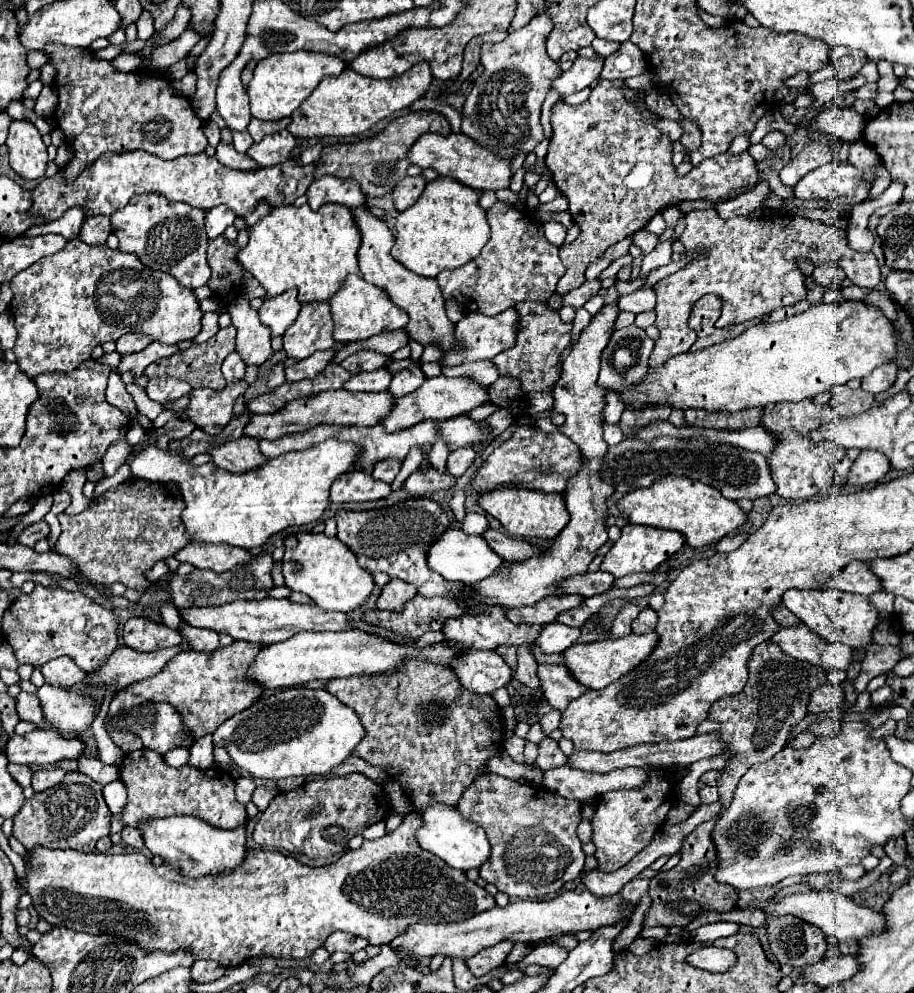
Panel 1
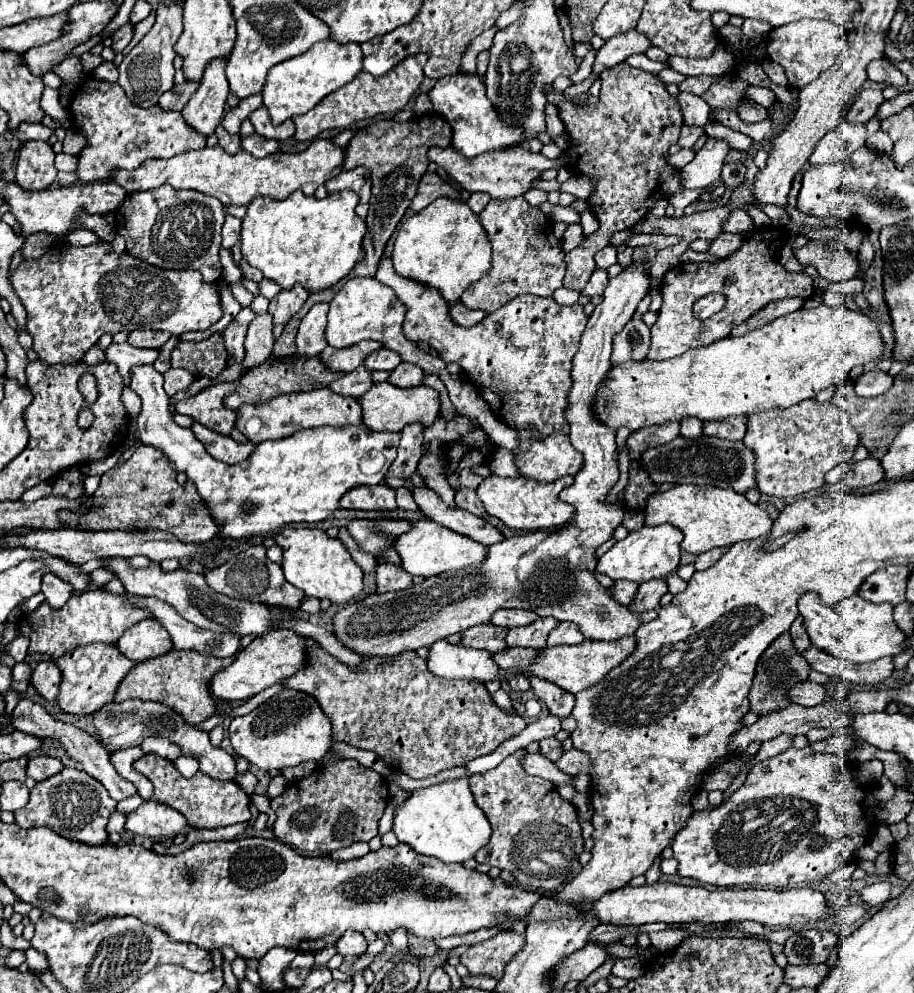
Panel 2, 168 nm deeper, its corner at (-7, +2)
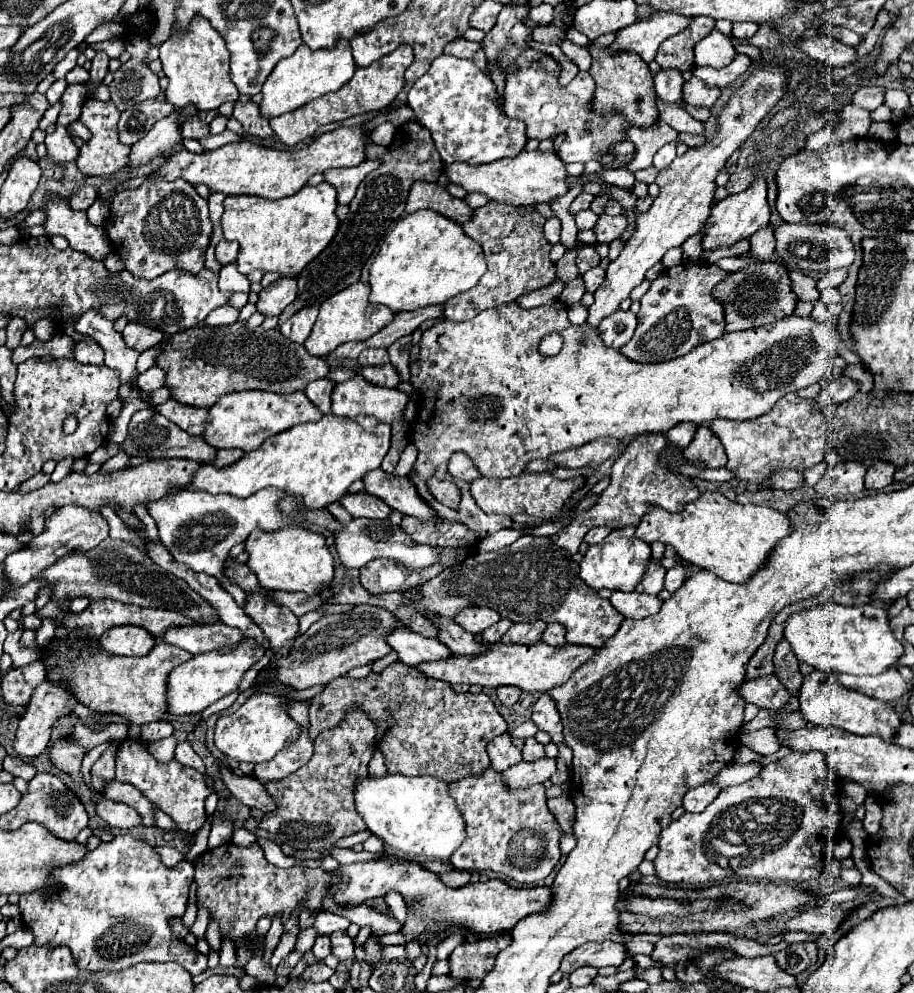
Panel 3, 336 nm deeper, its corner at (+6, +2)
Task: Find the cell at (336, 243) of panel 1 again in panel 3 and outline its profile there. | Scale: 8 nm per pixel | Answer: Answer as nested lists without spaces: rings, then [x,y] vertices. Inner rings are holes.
[[[325,181],[315,187],[303,187],[299,193],[277,201],[229,195],[223,205],[223,233],[225,239],[239,241],[239,255],[235,263],[243,275],[259,269],[263,273],[275,271],[281,277],[297,277],[297,273],[301,273],[313,257],[329,247],[333,233],[339,229],[339,219],[335,215],[337,193],[333,185]]]

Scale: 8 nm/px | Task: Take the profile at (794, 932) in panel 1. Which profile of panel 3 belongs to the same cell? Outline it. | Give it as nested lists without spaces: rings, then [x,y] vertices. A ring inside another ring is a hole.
[[[813,941],[791,943],[775,955],[775,961],[783,971],[787,971],[791,975],[799,975],[811,963],[817,961],[817,945]]]

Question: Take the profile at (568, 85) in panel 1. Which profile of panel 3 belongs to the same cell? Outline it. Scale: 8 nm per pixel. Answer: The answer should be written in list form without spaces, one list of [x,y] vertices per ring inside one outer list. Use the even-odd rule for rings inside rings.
[[[657,13],[653,19],[647,21],[637,21],[621,31],[615,33],[615,41],[609,45],[611,51],[621,51],[621,49],[631,49],[643,61],[653,61],[659,43],[685,29],[689,23],[689,17],[677,15],[677,13]]]

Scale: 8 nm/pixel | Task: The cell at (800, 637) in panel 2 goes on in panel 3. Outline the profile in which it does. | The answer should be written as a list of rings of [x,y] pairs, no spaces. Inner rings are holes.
[[[785,639],[777,645],[773,663],[775,663],[775,675],[781,679],[781,683],[791,693],[797,693],[799,687],[801,687],[801,683],[803,683],[803,675],[799,673],[799,659],[791,651],[791,645]]]

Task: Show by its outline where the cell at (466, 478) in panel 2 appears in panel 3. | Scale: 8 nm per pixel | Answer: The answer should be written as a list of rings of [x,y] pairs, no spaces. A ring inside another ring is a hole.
[[[455,453],[451,459],[449,459],[449,473],[457,479],[463,479],[467,483],[471,483],[473,479],[479,477],[479,471],[475,469],[475,465],[471,463],[471,459],[463,453]]]

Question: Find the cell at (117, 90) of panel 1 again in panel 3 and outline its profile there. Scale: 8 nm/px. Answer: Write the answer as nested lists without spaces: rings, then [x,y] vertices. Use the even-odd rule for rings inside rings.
[[[89,99],[83,103],[83,111],[79,121],[91,131],[91,139],[83,143],[79,149],[79,155],[75,159],[77,169],[87,175],[87,177],[109,177],[111,173],[121,171],[129,163],[129,151],[131,147],[121,145],[119,133],[117,133],[117,121],[119,121],[121,111],[113,105],[113,101],[99,101],[99,99]]]

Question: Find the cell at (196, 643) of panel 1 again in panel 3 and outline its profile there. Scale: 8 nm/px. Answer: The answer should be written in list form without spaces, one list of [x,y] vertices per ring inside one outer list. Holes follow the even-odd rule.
[[[223,623],[217,625],[185,625],[185,629],[169,629],[161,641],[181,647],[193,655],[207,653],[211,649],[219,649],[225,645],[235,645],[243,639],[239,629],[227,627]]]

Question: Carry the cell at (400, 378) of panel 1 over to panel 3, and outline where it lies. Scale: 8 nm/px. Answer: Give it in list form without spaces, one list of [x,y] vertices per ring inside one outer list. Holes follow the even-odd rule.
[[[387,363],[387,365],[379,365],[379,367],[363,367],[361,369],[361,375],[373,383],[373,385],[379,385],[379,387],[397,387],[401,383],[399,379],[399,373],[397,373],[397,367]]]

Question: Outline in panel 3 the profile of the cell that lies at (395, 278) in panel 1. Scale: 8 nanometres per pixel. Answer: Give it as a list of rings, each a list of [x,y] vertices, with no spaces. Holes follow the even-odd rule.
[[[561,301],[533,309],[509,303],[499,305],[497,309],[487,309],[463,323],[439,321],[423,333],[419,343],[419,361],[411,365],[411,385],[419,391],[423,389],[421,393],[425,397],[419,405],[419,415],[411,433],[411,441],[419,449],[415,477],[411,481],[415,483],[419,495],[443,519],[461,521],[469,529],[477,529],[475,533],[481,537],[487,537],[503,527],[511,527],[513,521],[503,515],[489,517],[481,513],[470,494],[470,483],[452,479],[447,471],[447,463],[453,453],[465,453],[483,477],[513,477],[523,473],[525,463],[531,459],[547,459],[549,453],[579,447],[605,435],[625,439],[641,433],[667,433],[683,421],[709,425],[713,419],[755,419],[773,409],[783,395],[797,393],[821,379],[831,379],[831,359],[839,355],[841,343],[843,337],[835,325],[819,323],[813,317],[789,315],[773,325],[723,333],[723,337],[701,343],[687,355],[673,361],[635,363],[621,351],[605,347],[597,329],[573,325],[567,319],[567,307]],[[551,331],[557,331],[563,337],[563,347],[557,355],[543,357],[539,353],[539,343]],[[429,477],[452,480],[457,485],[461,493],[459,511],[445,507],[429,493],[425,483]]]

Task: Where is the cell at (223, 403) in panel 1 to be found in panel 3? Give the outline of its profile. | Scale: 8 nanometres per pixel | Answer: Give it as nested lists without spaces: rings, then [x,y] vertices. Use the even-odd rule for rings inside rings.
[[[169,399],[163,405],[157,405],[157,413],[161,413],[163,417],[167,417],[169,421],[173,421],[175,425],[179,425],[183,431],[191,435],[203,435],[207,417],[209,417],[207,409],[183,405],[183,403],[177,403],[175,399]]]

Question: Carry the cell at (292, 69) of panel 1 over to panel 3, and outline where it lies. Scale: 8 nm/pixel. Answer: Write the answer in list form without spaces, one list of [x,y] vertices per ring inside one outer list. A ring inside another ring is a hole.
[[[339,41],[335,45],[335,49],[327,51],[327,49],[317,49],[317,51],[311,51],[305,43],[299,45],[299,49],[287,57],[287,59],[281,59],[273,73],[265,79],[265,85],[261,89],[261,115],[265,119],[271,119],[271,117],[277,117],[277,115],[283,115],[283,113],[289,113],[289,111],[295,111],[297,107],[325,95],[325,93],[331,93],[331,91],[337,91],[341,89],[355,73],[355,65],[353,65],[353,57],[351,57],[351,45],[347,41]]]

